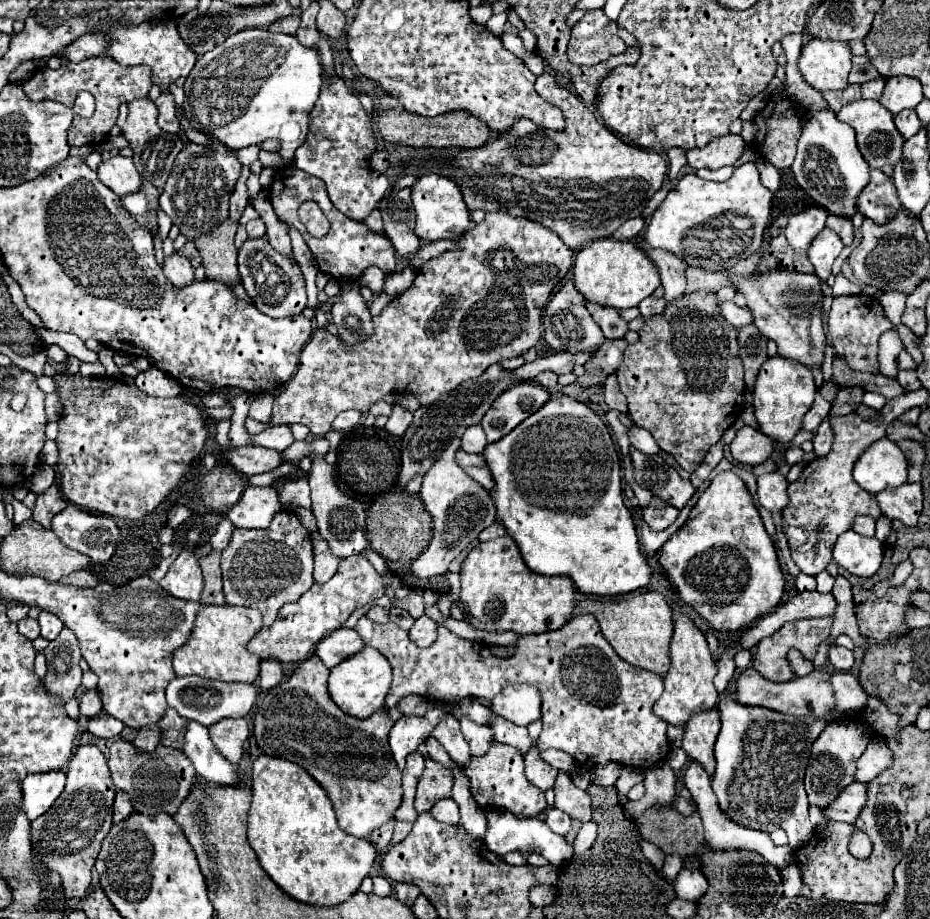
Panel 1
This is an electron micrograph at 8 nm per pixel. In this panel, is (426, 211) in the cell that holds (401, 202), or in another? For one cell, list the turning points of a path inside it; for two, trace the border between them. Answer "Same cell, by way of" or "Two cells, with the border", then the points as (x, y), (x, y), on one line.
Two cells, with the border (410, 188), (412, 205), (416, 212), (416, 224), (414, 231), (415, 234), (423, 242)

